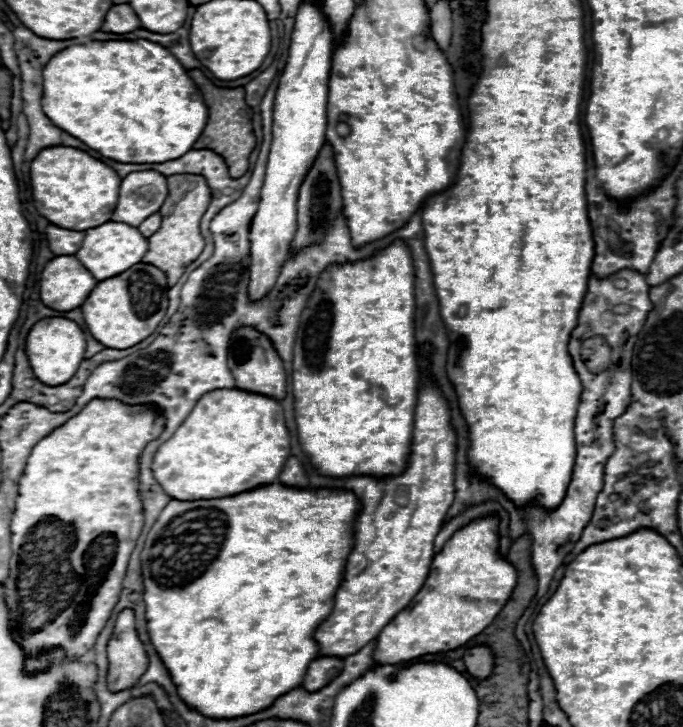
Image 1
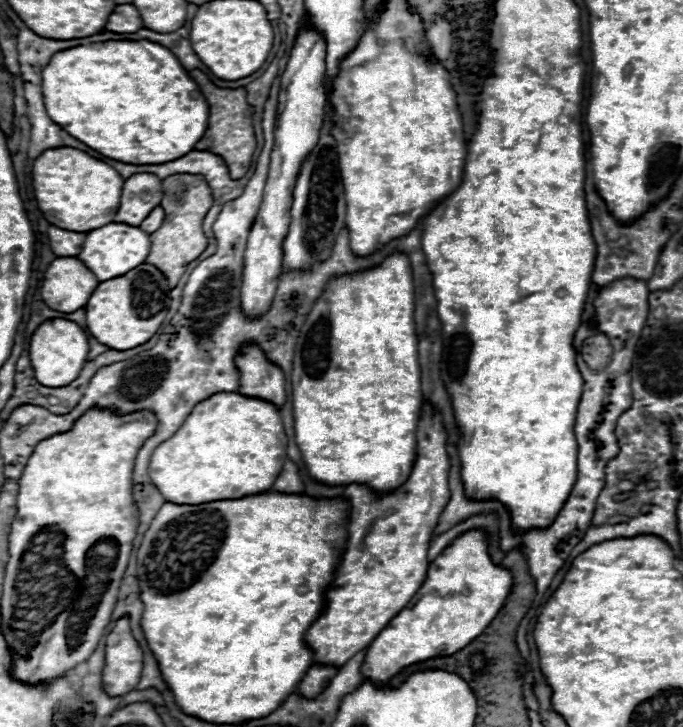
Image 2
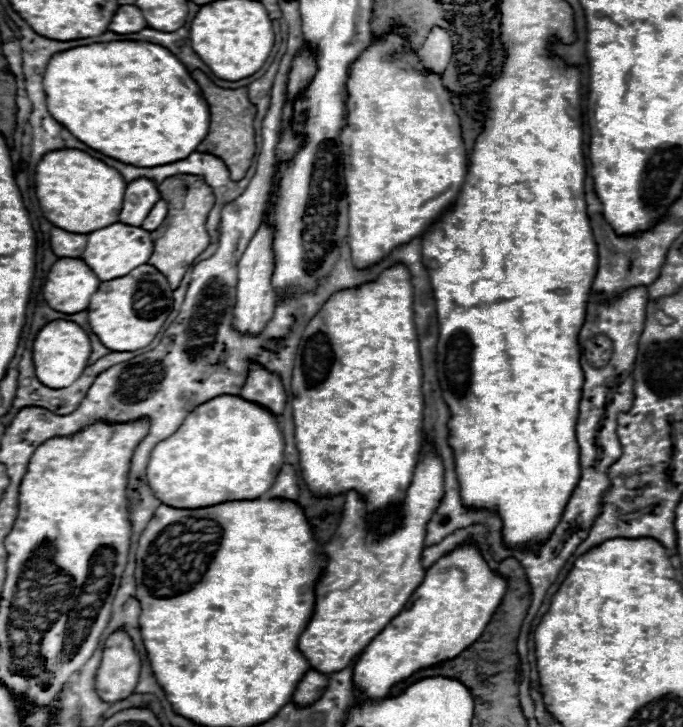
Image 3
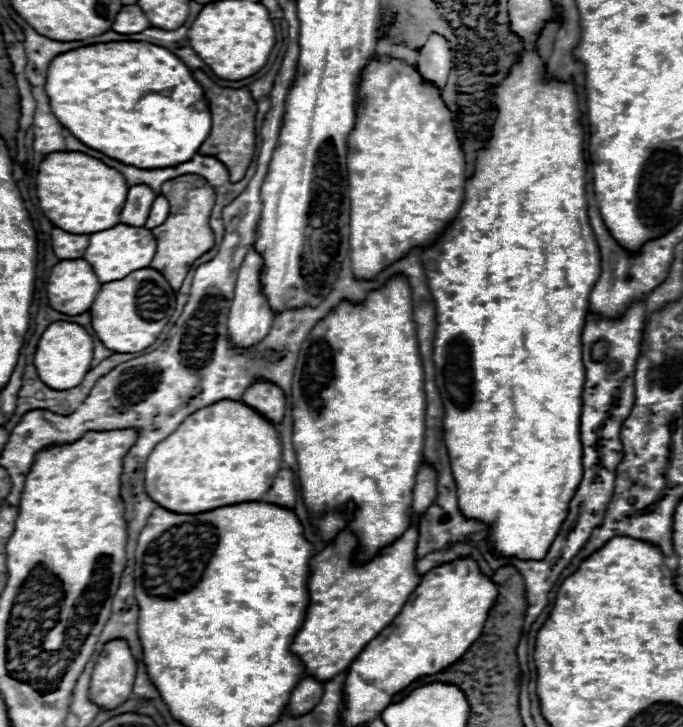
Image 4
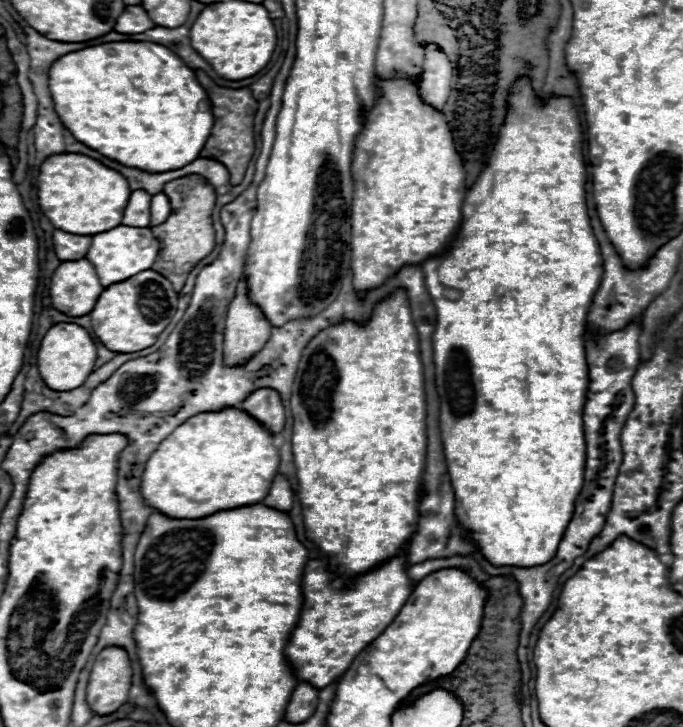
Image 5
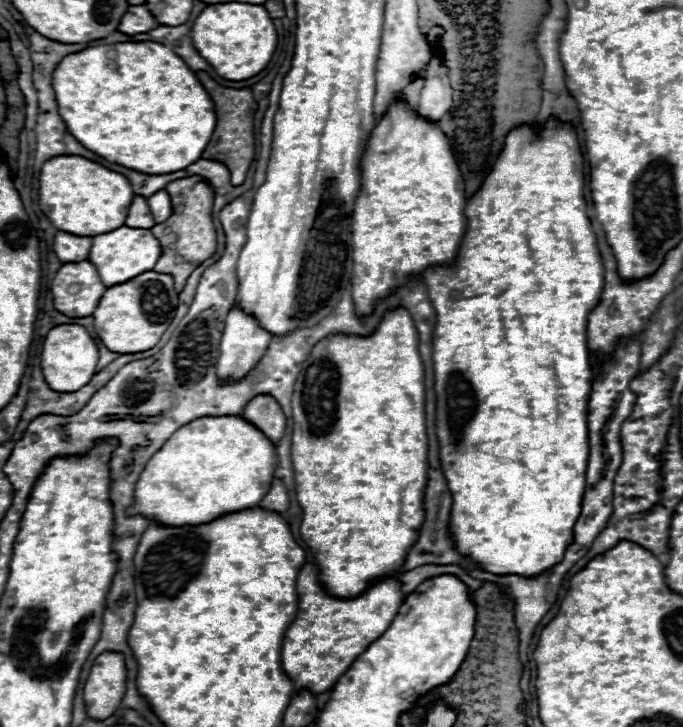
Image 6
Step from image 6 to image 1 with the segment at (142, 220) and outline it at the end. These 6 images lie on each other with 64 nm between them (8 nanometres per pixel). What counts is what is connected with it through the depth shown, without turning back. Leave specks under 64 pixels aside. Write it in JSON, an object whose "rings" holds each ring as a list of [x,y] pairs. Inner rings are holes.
{"rings":[[[130,172],[120,184],[112,220],[138,226],[150,214],[160,210],[166,194],[166,176],[158,172]]]}

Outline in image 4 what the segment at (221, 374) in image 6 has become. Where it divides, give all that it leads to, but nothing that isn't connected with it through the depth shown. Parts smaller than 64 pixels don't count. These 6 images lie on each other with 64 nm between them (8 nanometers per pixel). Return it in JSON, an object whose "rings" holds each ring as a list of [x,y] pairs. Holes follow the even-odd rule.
{"rings":[[[254,248],[248,250],[240,272],[238,272],[238,280],[236,280],[236,292],[234,292],[234,300],[230,306],[230,314],[228,314],[228,332],[230,332],[230,342],[238,348],[252,348],[254,344],[262,342],[264,336],[268,336],[274,314],[268,306],[268,300],[260,294],[260,286],[258,286],[258,272],[262,268],[262,256],[258,256],[258,252],[254,252]]]}

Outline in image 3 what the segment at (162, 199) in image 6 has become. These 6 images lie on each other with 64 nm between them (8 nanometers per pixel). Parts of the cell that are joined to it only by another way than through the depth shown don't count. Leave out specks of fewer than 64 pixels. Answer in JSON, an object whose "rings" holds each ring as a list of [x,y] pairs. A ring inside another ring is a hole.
{"rings":[[[158,200],[158,202],[154,204],[154,208],[150,210],[150,214],[146,216],[146,220],[142,222],[142,228],[144,228],[144,230],[156,230],[156,228],[164,222],[166,214],[168,214],[168,204],[166,204],[164,200]]]}

